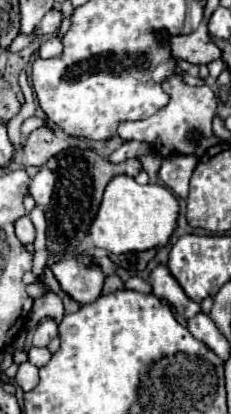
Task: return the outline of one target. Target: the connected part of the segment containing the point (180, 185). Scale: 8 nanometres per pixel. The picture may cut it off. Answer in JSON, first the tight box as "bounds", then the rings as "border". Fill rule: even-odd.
{"bounds":[158,156,196,200],"border":[[[168,156],[168,158],[164,158],[164,162],[160,166],[158,178],[162,178],[164,184],[168,188],[172,188],[172,192],[178,198],[186,200],[188,180],[194,172],[194,166],[196,166],[196,156]]]}

